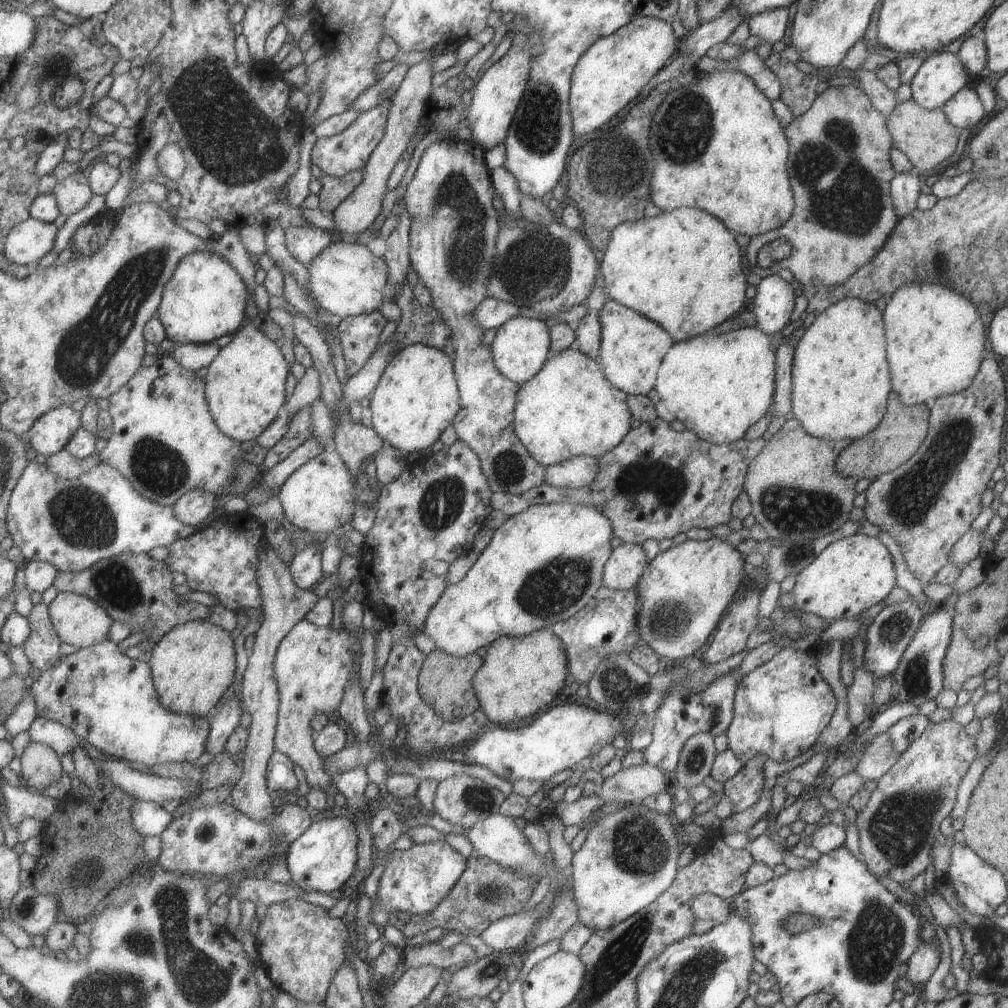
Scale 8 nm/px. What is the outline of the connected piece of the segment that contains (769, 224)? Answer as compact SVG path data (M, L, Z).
M714 71L711 73L699 74L697 80L689 85L678 85L671 90L659 104L655 116L651 118L649 128L649 150L651 150L652 170L648 198L651 202L661 208L661 211L671 211L680 207L701 208L709 212L711 216L719 218L729 230L735 234L743 234L748 237L758 236L765 232L777 229L782 226L792 214L794 206L792 191L790 190L788 175L786 172L786 157L788 154L788 143L779 126L777 118L771 108L771 102L755 87L753 80L738 71Z

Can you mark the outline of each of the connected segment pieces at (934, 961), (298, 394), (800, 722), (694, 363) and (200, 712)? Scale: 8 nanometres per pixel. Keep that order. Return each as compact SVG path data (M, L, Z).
M921 940L917 949L909 956L905 978L909 983L925 983L941 960L940 950L933 944L927 944Z
M314 367L305 369L303 377L295 384L291 396L285 399L287 419L291 419L301 408L310 406L320 394L318 375Z
M780 648L773 658L747 672L734 691L732 722L726 729L728 748L743 764L759 755L789 761L808 750L828 726L836 710L836 696L817 671L817 648L806 652Z
M788 323L773 335L762 334L754 327L719 335L708 332L674 342L656 373L654 389L658 398L685 430L701 441L723 445L742 439L747 428L771 410L775 350L793 326Z
M207 619L193 620L172 627L151 650L146 659L152 677L152 686L159 698L160 704L170 712L207 717L218 704L224 692L234 678L235 652L230 632L220 626L213 626Z

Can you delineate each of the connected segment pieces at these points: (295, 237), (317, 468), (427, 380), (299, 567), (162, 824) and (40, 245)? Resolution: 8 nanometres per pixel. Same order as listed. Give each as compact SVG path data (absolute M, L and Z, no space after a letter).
M313 225L309 227L290 227L284 230L284 240L289 255L305 267L335 238L335 233Z
M323 448L316 456L299 466L285 480L276 495L284 517L291 525L309 532L330 533L354 514L355 486L338 453Z
M420 343L405 346L394 354L371 393L370 428L383 443L403 454L431 447L452 424L458 410L452 359L441 349Z
M308 545L290 560L290 576L299 589L308 589L324 577L321 571L321 553L317 545Z
M137 801L130 809L133 829L141 834L141 837L156 836L163 833L163 830L172 820L159 804L150 801Z
M28 217L15 224L3 242L3 257L12 264L34 267L54 246L57 229L52 223Z

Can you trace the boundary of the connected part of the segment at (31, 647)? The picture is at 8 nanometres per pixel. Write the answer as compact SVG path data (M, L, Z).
M37 604L27 614L31 633L21 647L32 668L43 671L60 662L60 639L48 616L48 606Z

